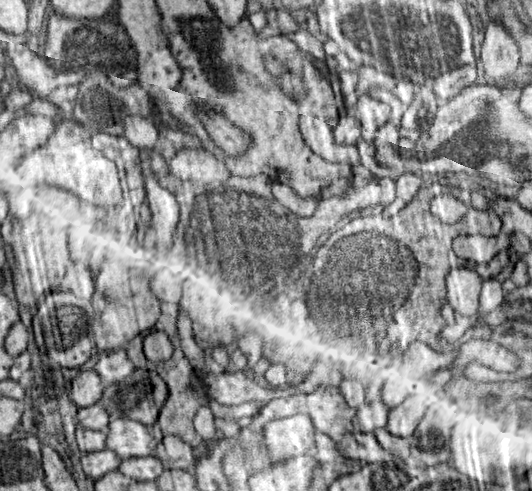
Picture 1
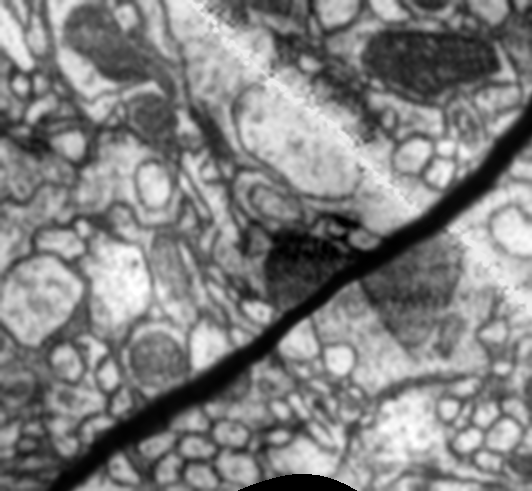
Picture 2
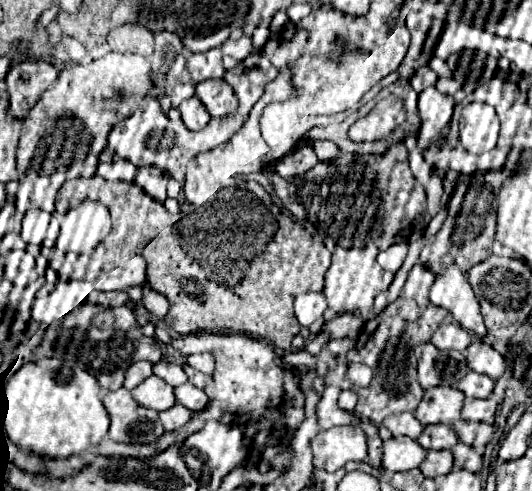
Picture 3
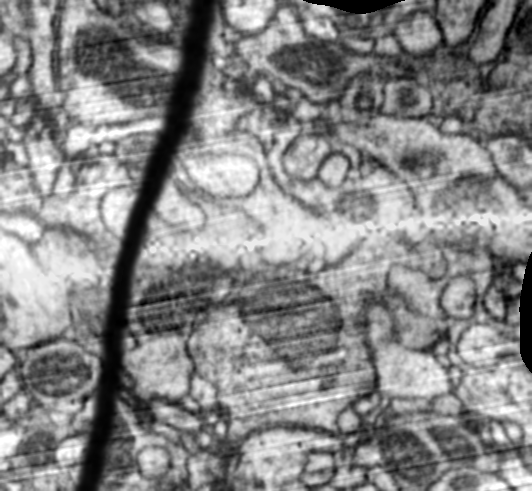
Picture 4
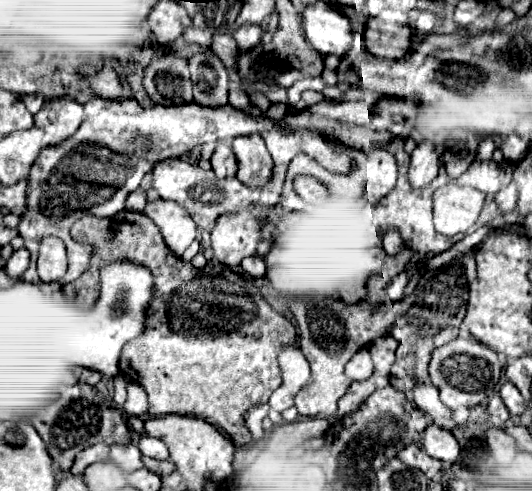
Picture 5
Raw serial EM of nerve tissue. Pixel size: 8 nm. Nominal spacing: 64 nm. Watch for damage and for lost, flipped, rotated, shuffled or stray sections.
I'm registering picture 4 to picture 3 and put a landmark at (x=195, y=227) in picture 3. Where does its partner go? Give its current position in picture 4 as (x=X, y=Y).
(x=328, y=326)

